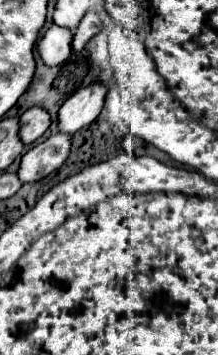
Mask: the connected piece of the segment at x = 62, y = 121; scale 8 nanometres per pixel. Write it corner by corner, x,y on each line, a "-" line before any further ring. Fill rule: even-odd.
91,83
89,87
75,91
59,109
57,115
59,131
73,135
75,131
93,123
103,109
103,101
105,101
105,87
101,83

